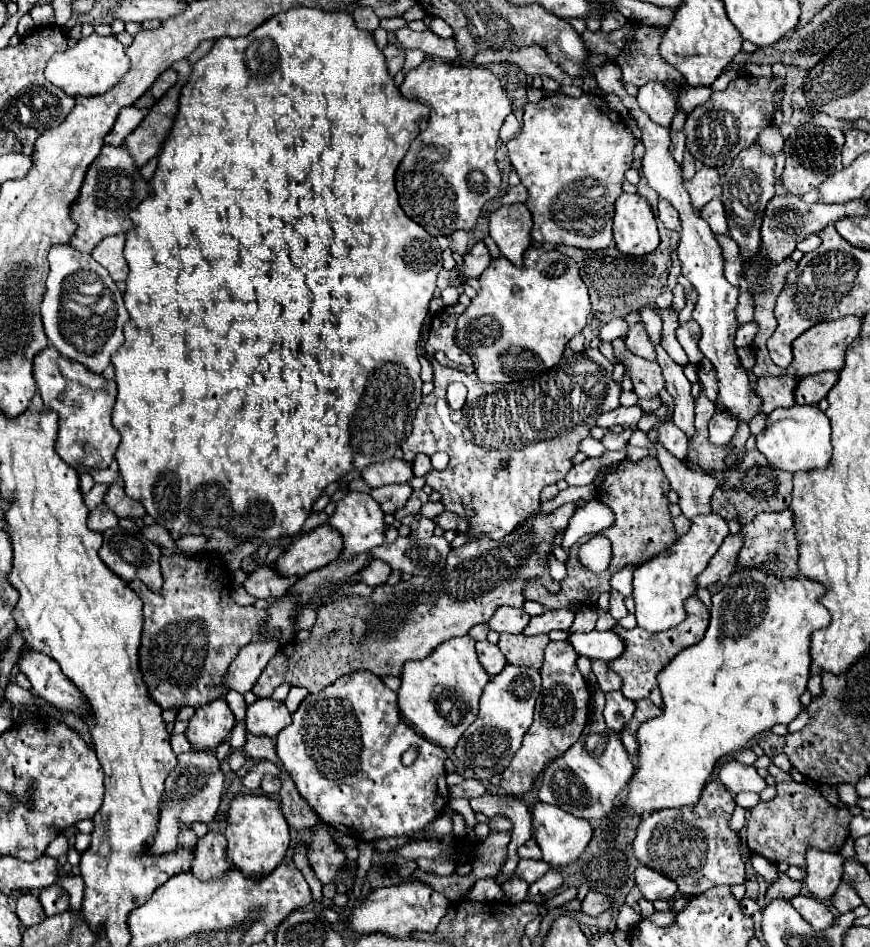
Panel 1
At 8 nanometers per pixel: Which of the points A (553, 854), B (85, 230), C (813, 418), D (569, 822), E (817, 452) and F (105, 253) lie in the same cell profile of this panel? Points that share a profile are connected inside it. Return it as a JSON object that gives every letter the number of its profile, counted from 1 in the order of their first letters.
{"A":1,"B":2,"C":3,"D":1,"E":3,"F":4}

